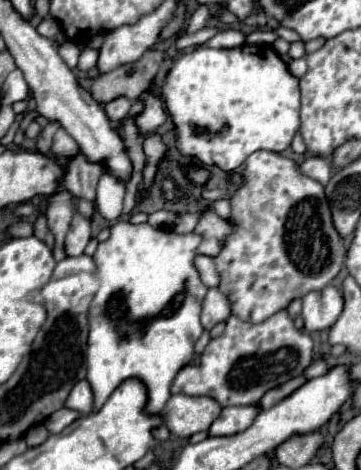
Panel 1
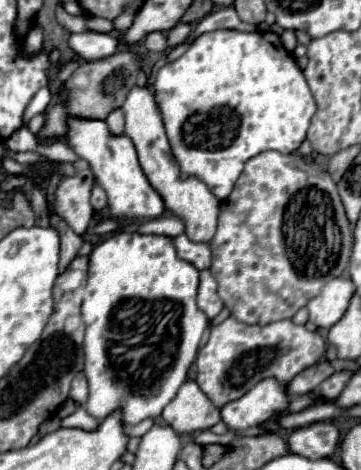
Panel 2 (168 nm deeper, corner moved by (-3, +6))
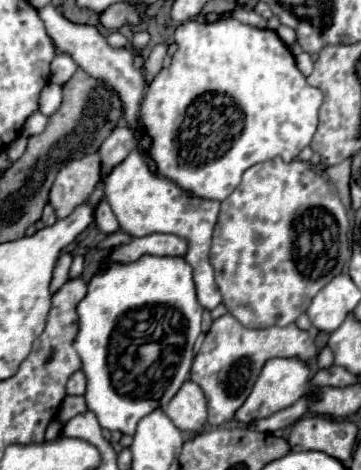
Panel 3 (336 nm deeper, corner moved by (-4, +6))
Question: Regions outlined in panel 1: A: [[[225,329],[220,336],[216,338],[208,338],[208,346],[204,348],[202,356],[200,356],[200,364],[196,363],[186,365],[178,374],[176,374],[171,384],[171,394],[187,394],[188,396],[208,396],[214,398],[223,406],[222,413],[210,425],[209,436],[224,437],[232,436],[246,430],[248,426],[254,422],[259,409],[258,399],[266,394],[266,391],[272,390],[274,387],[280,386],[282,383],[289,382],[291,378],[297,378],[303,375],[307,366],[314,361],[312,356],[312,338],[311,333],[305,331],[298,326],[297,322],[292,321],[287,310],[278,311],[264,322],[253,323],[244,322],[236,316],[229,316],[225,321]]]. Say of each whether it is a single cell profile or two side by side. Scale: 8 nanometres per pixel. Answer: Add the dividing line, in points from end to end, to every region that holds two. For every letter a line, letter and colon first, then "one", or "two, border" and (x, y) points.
A: two, border (256, 403), (225, 405), (223, 407)

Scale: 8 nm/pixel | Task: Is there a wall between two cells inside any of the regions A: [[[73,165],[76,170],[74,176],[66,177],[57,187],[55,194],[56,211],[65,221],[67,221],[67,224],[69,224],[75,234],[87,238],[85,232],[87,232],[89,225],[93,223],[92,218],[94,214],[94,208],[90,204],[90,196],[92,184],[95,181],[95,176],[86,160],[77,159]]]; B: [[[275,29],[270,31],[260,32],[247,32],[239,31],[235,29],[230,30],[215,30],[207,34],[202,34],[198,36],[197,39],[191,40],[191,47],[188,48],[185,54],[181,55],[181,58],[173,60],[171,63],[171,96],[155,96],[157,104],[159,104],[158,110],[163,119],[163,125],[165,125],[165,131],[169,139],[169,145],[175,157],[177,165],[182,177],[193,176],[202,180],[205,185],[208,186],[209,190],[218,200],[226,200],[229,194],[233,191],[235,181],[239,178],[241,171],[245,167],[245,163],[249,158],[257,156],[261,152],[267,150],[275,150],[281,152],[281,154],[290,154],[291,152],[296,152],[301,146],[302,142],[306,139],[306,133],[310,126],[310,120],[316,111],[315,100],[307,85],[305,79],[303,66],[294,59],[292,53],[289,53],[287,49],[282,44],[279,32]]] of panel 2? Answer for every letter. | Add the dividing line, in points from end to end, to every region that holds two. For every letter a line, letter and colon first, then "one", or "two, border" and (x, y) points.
A: one
B: one

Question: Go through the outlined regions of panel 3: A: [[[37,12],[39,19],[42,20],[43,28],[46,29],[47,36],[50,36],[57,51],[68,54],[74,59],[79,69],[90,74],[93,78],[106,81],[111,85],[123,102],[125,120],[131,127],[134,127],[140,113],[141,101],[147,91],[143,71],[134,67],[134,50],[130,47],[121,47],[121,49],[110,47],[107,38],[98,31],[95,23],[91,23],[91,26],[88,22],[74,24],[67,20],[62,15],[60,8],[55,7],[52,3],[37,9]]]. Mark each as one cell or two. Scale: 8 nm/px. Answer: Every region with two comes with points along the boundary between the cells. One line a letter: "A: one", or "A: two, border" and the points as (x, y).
A: one

